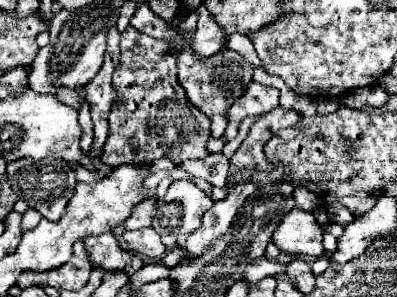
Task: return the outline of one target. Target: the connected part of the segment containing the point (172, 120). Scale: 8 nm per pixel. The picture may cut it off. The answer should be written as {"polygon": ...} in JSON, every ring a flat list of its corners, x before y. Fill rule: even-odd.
{"polygon":[[128,27,120,39,120,63,114,71,112,85,118,93,118,99,110,111,110,133,104,143,100,161,110,167,128,163,152,163,156,159,170,159,174,165,180,165,186,159,202,159,210,155,206,143,210,139,212,119,192,107,180,81,176,79,176,43,166,43,152,39,144,33,138,33,134,27],[126,131,138,131,134,135,134,145,126,155]]}

